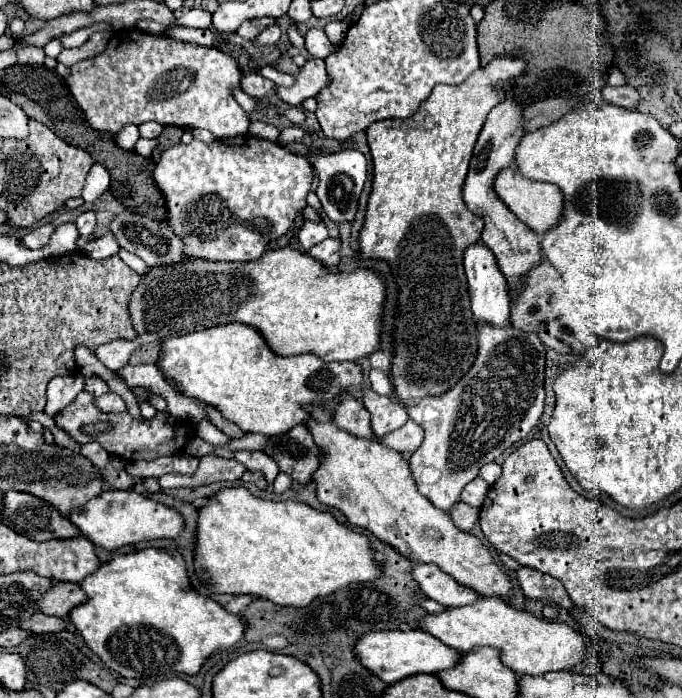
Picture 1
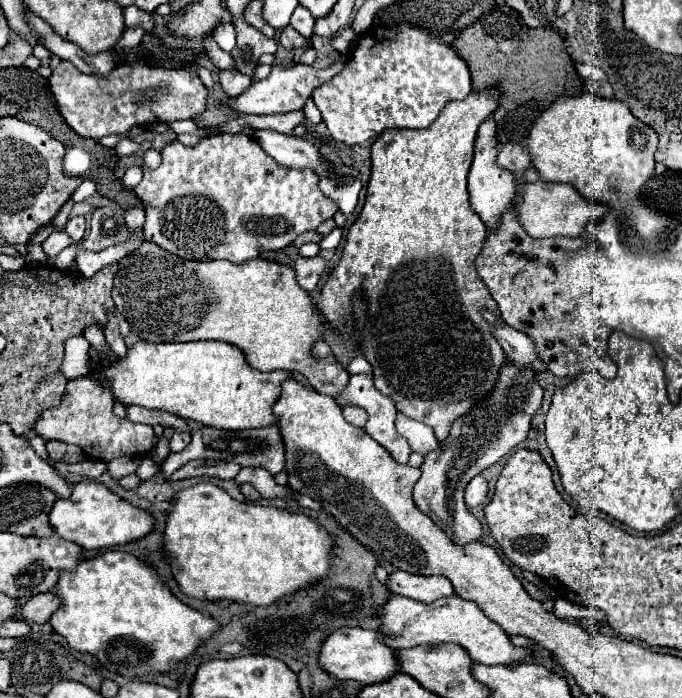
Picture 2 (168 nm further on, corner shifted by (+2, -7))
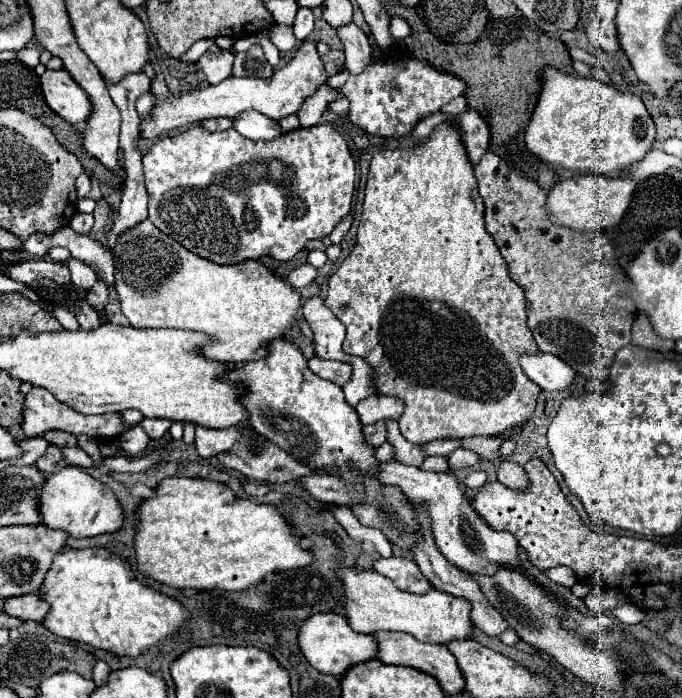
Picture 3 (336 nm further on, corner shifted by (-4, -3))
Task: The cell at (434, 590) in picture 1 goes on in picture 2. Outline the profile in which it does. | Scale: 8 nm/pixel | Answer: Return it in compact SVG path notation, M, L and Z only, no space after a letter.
M394 571L390 575L388 589L396 595L404 595L420 603L434 603L436 599L456 595L446 577L440 577L440 575L424 577L424 575L412 575L406 571Z

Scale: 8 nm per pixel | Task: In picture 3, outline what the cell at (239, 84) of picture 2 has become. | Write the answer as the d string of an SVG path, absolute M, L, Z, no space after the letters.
M212 45L196 61L196 69L200 73L204 73L204 77L208 79L210 85L216 85L216 83L220 83L232 75L232 61L234 61L232 51L224 51L224 49Z

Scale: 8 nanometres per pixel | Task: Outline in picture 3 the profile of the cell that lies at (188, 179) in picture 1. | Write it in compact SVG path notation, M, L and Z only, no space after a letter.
M330 123L298 127L274 141L250 141L234 129L210 133L194 125L176 137L160 137L142 157L148 189L148 219L188 251L220 263L236 265L264 255L290 261L312 239L328 237L350 213L356 165L346 137Z

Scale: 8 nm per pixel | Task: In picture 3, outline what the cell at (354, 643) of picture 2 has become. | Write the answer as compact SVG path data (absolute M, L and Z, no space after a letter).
M312 613L310 619L302 623L302 629L298 629L298 645L306 661L318 669L320 673L328 673L334 677L342 677L344 671L348 671L356 663L364 663L368 659L376 657L376 641L372 635L354 633L346 621L346 617L336 613Z

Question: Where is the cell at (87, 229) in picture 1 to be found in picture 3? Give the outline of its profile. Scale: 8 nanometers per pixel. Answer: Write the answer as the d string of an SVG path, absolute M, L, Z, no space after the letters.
M76 213L76 215L72 217L72 221L70 221L70 227L72 227L76 233L82 233L82 235L86 235L86 233L92 229L92 223L94 223L92 215Z

